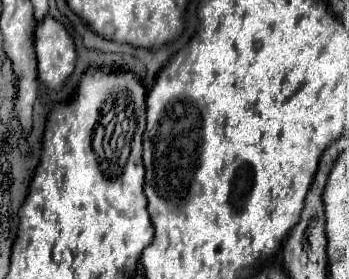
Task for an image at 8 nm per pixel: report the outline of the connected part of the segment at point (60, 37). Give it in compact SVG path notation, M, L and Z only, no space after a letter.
M50 16L36 26L36 54L40 82L52 90L60 90L74 70L76 50L68 30Z

